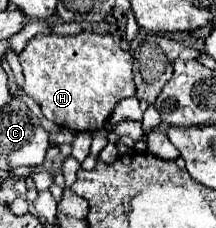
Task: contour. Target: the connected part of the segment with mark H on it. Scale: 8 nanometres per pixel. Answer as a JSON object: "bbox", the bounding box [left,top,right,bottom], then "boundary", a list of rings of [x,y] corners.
{"bbox":[21,32,135,132],"boundary":[[[79,32],[75,36],[37,34],[21,52],[25,94],[43,110],[45,118],[71,130],[95,132],[105,128],[115,106],[135,94],[133,56],[111,36]]]}

